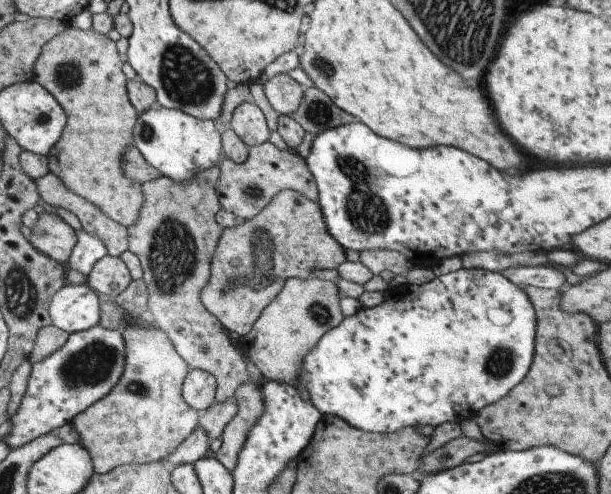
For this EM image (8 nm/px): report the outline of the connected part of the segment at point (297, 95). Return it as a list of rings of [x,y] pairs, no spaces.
[[[287,73],[275,74],[265,82],[264,89],[271,106],[280,115],[292,115],[303,102],[306,92]]]

